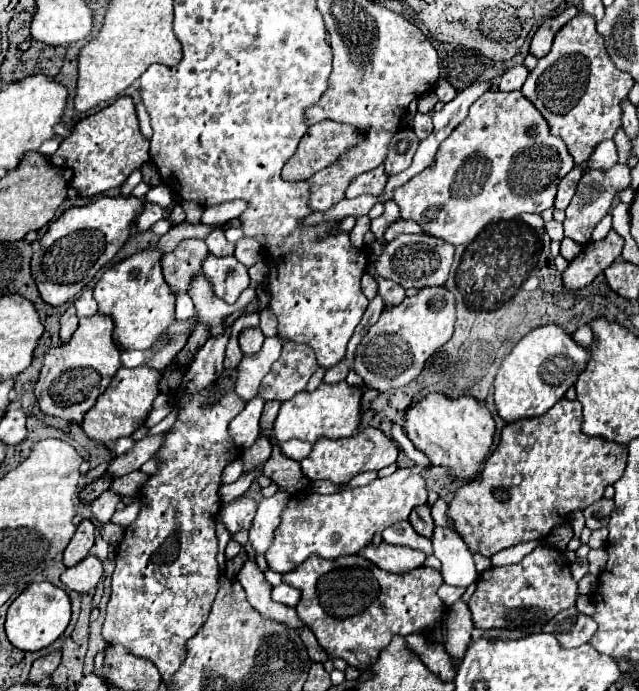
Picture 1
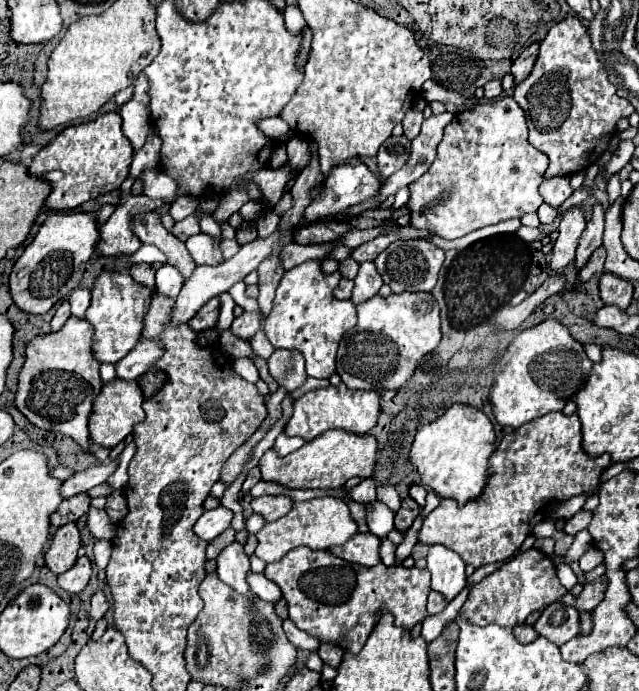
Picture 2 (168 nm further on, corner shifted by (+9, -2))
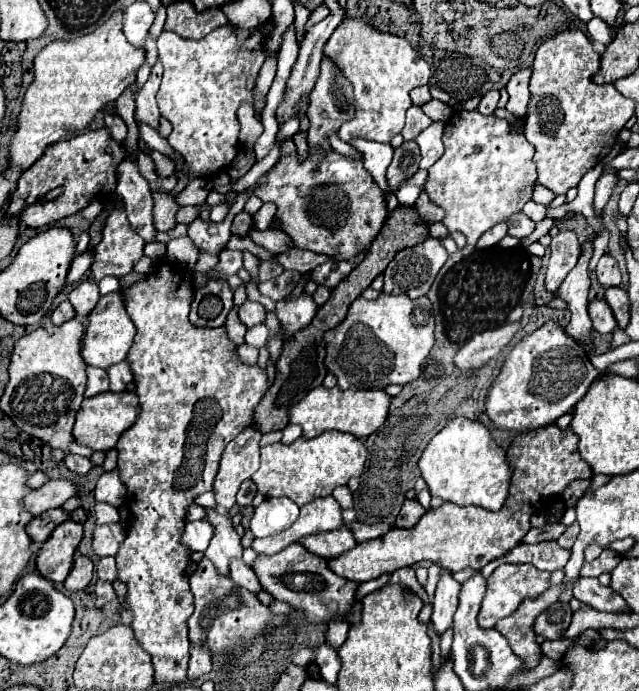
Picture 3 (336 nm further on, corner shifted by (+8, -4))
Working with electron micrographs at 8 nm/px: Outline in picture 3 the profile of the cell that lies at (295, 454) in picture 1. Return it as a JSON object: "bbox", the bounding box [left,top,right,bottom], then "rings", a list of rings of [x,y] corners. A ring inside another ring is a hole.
{"bbox":[283,424,301,444],"rings":[[[287,424],[285,428],[283,428],[283,444],[291,444],[291,442],[295,442],[297,438],[301,436],[301,426],[297,426],[297,424]]]}

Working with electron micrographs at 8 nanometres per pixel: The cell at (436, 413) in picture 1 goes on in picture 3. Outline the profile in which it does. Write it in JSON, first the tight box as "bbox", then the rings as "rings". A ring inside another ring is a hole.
{"bbox":[419,418,513,510],"rings":[[[455,418],[427,444],[419,468],[431,492],[459,506],[479,506],[485,510],[501,510],[509,496],[513,468],[507,466],[505,450],[495,444],[489,430],[479,420]]]}

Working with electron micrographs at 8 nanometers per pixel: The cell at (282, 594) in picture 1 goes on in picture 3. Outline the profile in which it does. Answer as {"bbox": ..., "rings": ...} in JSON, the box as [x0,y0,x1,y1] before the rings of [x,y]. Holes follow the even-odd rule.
{"bbox":[229,560,261,592],"rings":[[[231,560],[229,562],[229,576],[237,586],[247,588],[249,592],[259,592],[261,590],[253,568],[247,566],[243,560]]]}

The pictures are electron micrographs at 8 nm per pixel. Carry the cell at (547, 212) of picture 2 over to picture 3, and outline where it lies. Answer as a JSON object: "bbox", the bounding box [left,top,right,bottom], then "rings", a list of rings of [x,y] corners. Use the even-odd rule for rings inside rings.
{"bbox":[523,200,545,222],"rings":[[[529,200],[525,206],[523,206],[523,214],[527,214],[533,222],[541,222],[543,218],[545,218],[545,206],[541,206],[541,204],[537,204],[537,202],[533,202],[533,200]]]}

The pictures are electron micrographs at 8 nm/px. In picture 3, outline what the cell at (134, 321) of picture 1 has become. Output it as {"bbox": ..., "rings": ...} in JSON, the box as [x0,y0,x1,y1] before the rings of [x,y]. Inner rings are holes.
{"bbox":[81,292,135,368],"rings":[[[121,292],[101,296],[97,306],[89,314],[89,328],[87,328],[87,334],[83,338],[81,356],[89,366],[97,366],[97,368],[113,366],[113,364],[125,360],[125,356],[133,344],[133,336],[135,336],[135,326],[133,326],[129,314],[125,312]]]}

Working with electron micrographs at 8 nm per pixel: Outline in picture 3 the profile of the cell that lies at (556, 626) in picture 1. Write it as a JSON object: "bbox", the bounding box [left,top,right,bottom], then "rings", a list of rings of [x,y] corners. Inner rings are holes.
{"bbox":[533,602,573,640],"rings":[[[555,602],[535,618],[533,632],[543,636],[545,640],[557,640],[563,636],[563,632],[571,624],[571,616],[573,616],[573,612],[571,612],[569,604]]]}

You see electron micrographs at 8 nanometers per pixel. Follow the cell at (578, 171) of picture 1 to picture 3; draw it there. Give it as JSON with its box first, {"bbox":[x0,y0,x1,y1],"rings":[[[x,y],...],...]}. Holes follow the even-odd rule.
{"bbox":[533,184,555,206],"rings":[[[541,184],[535,186],[535,190],[533,190],[533,200],[535,200],[537,204],[545,204],[545,206],[547,206],[553,198],[555,198],[555,194],[553,194],[551,190],[547,190],[547,188],[541,186]]]}

